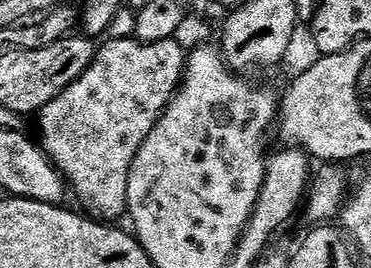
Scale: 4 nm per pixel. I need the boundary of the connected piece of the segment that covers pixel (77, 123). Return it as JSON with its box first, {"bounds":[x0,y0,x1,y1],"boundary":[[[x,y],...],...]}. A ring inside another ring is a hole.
{"bounds":[37,36,188,223],"boundary":[[[129,36],[122,37],[119,41],[110,41],[106,46],[99,48],[94,55],[94,61],[88,67],[88,71],[84,71],[84,75],[80,75],[80,79],[76,79],[76,83],[69,85],[67,89],[60,95],[56,95],[56,99],[52,99],[52,103],[48,103],[42,112],[37,114],[38,129],[42,132],[40,136],[40,144],[47,155],[50,156],[50,162],[59,169],[66,178],[66,184],[78,196],[78,201],[83,205],[81,208],[85,210],[91,218],[101,219],[103,222],[110,223],[115,219],[113,217],[123,216],[126,213],[126,192],[128,191],[128,175],[132,163],[136,159],[136,155],[140,151],[140,147],[144,143],[144,139],[148,139],[148,135],[152,131],[152,127],[161,117],[162,112],[170,105],[175,93],[178,91],[178,86],[181,85],[183,76],[186,71],[186,59],[188,56],[187,50],[182,50],[181,40],[171,39],[161,41],[160,43],[142,44],[137,39],[131,39]]]}

